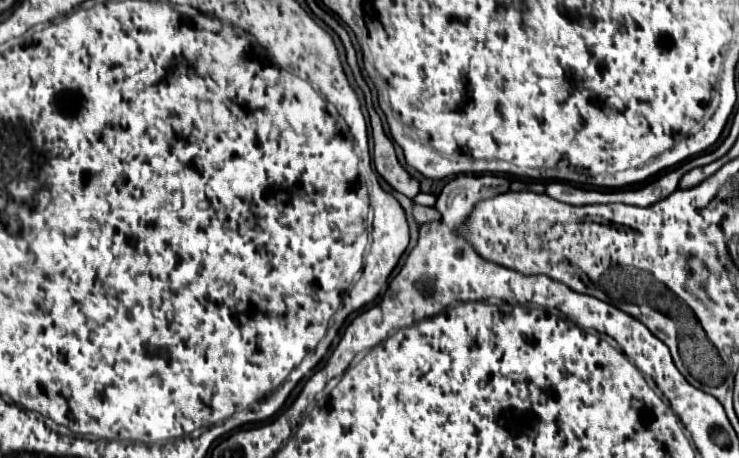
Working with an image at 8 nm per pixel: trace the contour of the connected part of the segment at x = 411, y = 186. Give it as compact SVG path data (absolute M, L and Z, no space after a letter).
M372 104L368 106L370 112L370 124L372 124L372 140L374 140L374 166L378 170L378 174L400 194L414 198L420 192L420 182L410 176L396 158L394 152L394 144L388 140L388 136L382 130L382 122L380 116L374 112Z

